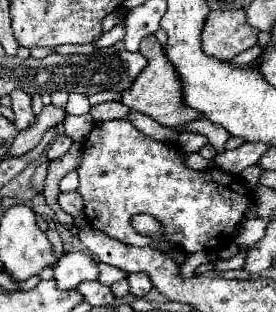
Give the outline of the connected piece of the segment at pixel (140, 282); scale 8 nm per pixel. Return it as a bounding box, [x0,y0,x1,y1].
[127,272,153,296]

